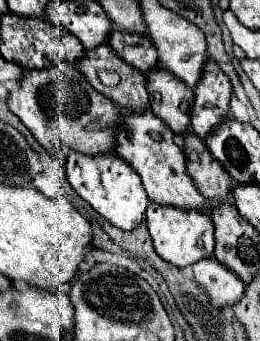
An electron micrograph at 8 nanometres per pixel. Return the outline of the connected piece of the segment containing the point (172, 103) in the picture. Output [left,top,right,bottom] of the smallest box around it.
[146,67,194,137]

